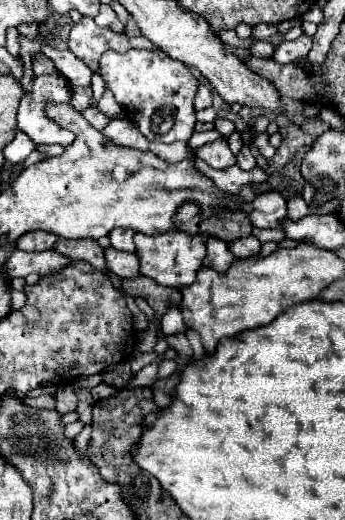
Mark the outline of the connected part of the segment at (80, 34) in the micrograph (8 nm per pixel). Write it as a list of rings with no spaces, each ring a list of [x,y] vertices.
[[[82,18],[78,24],[74,24],[72,26],[72,30],[70,30],[70,36],[68,36],[68,48],[92,70],[92,72],[96,72],[98,70],[98,62],[100,62],[100,56],[104,54],[104,52],[108,52],[108,50],[130,50],[130,48],[156,48],[152,42],[148,42],[144,36],[134,36],[134,38],[130,38],[130,36],[126,36],[124,34],[124,38],[122,38],[122,34],[114,34],[110,28],[100,28],[96,22],[94,22],[94,18]]]

